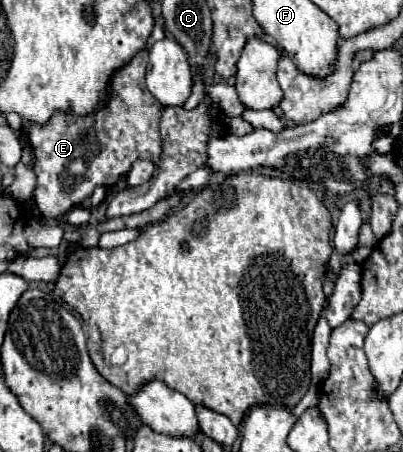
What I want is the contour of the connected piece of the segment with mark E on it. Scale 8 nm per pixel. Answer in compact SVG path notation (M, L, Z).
M143 50L111 78L109 102L101 110L85 118L55 112L45 126L27 126L27 142L33 148L37 162L33 168L37 174L33 200L45 218L57 220L65 216L71 208L79 206L87 196L91 196L93 188L99 184L117 184L119 178L127 176L133 162L157 162L161 156L159 118L163 106L147 90L145 74L147 52Z

